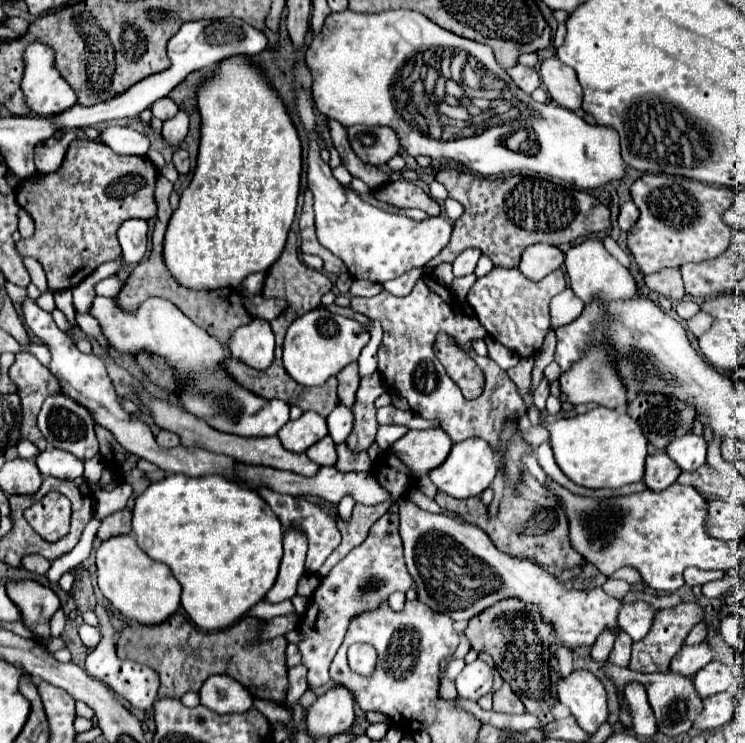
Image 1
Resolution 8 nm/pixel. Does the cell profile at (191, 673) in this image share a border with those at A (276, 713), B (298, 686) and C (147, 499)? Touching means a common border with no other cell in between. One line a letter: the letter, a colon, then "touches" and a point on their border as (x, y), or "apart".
A: touches (269, 700)
B: touches (287, 686)
C: touches (212, 631)

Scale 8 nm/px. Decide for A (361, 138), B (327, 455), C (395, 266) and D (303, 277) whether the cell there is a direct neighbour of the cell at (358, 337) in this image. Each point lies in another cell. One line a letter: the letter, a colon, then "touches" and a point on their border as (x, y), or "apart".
A: apart
B: apart
C: apart
D: touches (305, 314)

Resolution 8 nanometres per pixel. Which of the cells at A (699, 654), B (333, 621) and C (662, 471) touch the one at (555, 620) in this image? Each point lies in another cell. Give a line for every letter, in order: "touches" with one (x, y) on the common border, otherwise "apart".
A: apart
B: touches (402, 552)
C: apart

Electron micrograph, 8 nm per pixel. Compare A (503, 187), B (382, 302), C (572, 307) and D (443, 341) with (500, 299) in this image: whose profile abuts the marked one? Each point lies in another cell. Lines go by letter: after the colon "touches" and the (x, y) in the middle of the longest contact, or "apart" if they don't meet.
A: touches (505, 267)
B: touches (480, 323)
C: touches (549, 304)
D: apart

